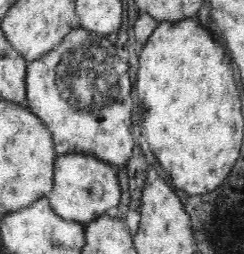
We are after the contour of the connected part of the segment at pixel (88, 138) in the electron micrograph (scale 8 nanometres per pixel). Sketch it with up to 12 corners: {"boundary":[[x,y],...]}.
{"boundary":[[70,31],[26,67],[58,156],[126,167],[132,81],[113,39]]}

